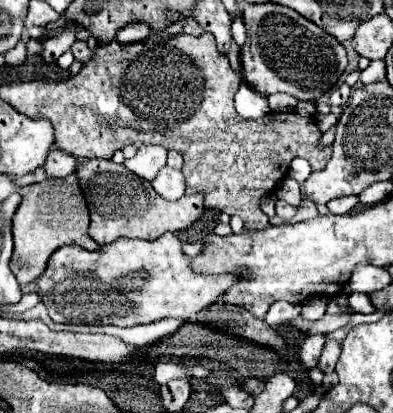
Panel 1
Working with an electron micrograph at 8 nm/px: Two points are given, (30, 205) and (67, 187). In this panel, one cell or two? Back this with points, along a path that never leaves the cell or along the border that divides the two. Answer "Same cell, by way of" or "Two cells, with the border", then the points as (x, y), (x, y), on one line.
Same cell, by way of (52, 202)

